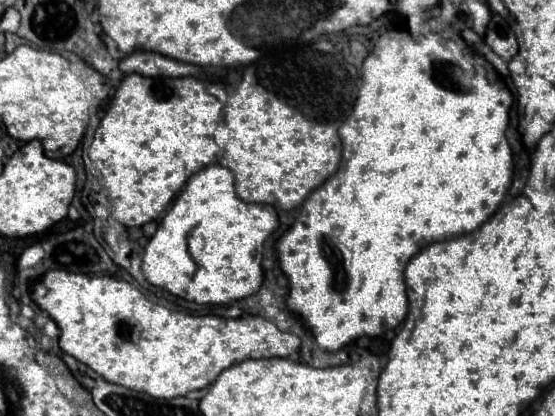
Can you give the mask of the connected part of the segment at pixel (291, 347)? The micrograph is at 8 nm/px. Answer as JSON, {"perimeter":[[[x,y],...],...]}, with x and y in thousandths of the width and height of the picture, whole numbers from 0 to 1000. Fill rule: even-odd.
{"perimeter":[[[97,647],[86,651],[76,680],[65,685],[58,714],[108,781],[108,834],[119,849],[126,849],[202,921],[259,940],[288,959],[324,954],[346,935],[378,930],[404,887],[429,868],[494,853],[519,858],[533,849],[544,829],[544,815],[533,800],[505,796],[494,772],[472,760],[440,755],[423,767],[407,767],[393,757],[342,757],[330,745],[306,743],[295,731],[274,724],[234,675],[202,661],[159,666],[155,656]]]}

